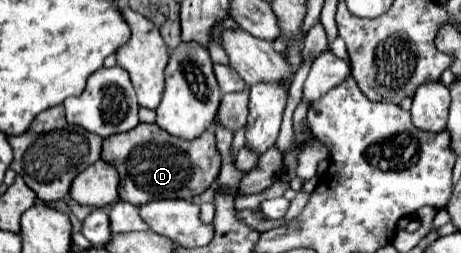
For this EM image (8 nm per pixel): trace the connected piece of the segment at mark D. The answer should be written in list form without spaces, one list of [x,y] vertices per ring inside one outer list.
[[[139,123],[123,135],[111,135],[111,139],[105,139],[101,157],[119,171],[119,199],[133,205],[143,205],[155,199],[193,199],[209,189],[217,179],[221,165],[211,129],[199,139],[187,141],[175,139],[175,135],[167,135],[159,125],[147,123]]]

